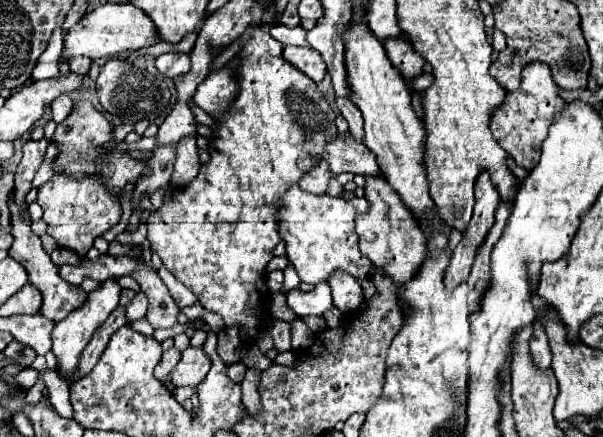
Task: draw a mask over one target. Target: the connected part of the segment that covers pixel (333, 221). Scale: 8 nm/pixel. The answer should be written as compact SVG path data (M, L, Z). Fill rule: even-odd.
M294 185L290 193L286 193L286 201L282 203L282 209L278 213L278 221L282 239L286 241L286 255L296 267L300 281L318 285L322 281L330 281L334 271L348 273L358 281L370 277L370 259L360 253L358 233L354 231L354 219L366 213L368 207L370 203L364 197L342 199L330 197L326 193L314 195L302 191L298 185Z

